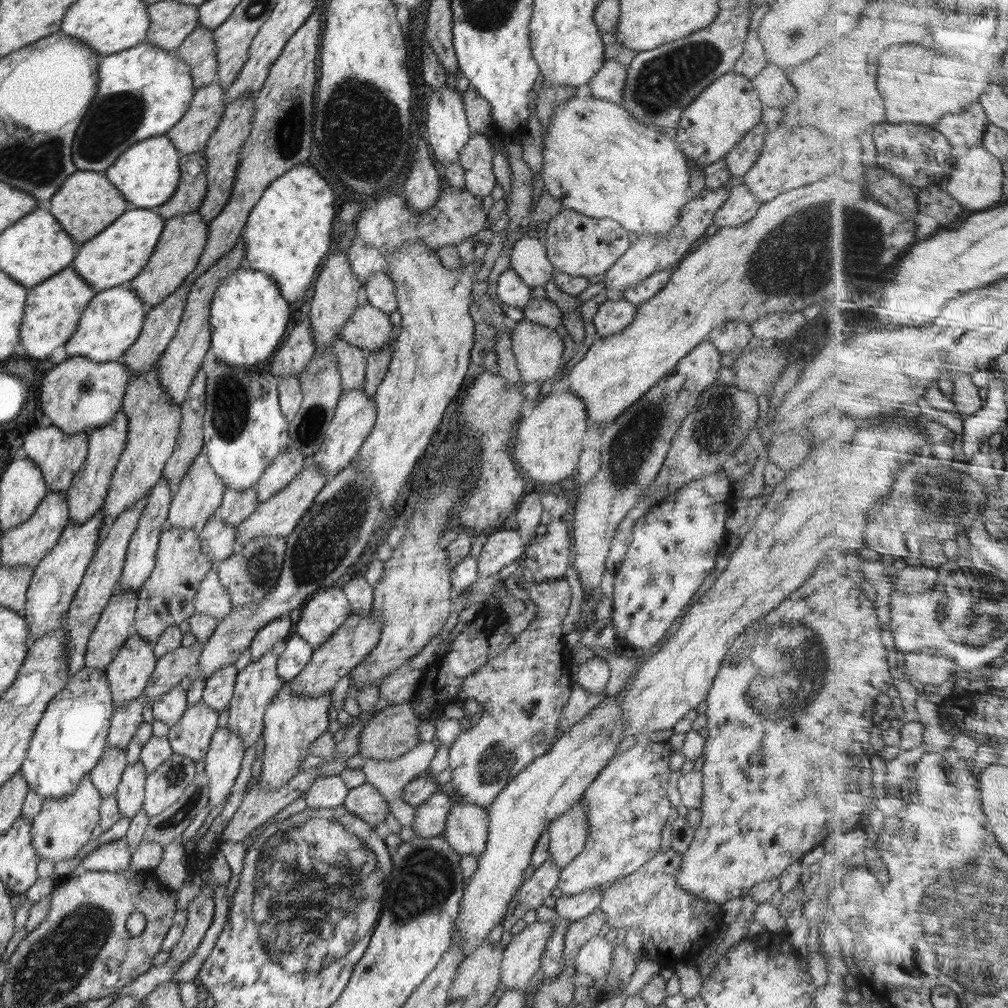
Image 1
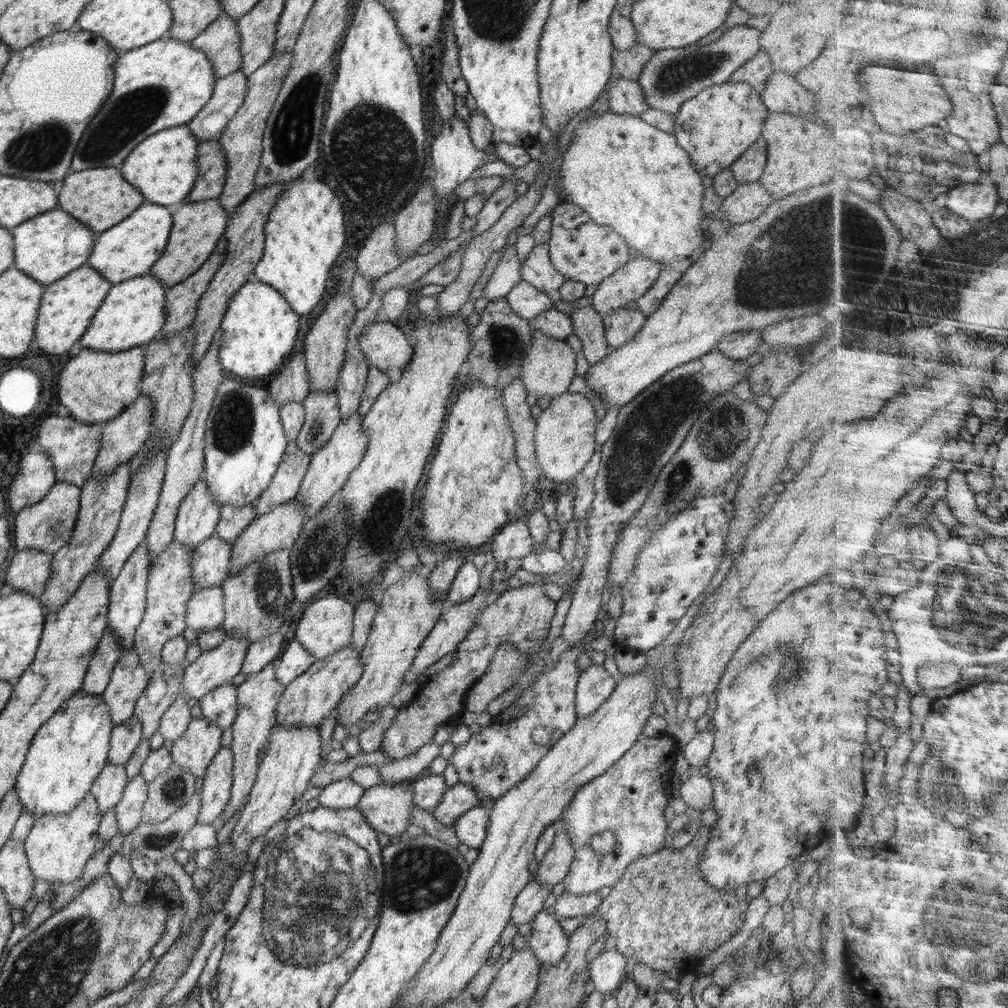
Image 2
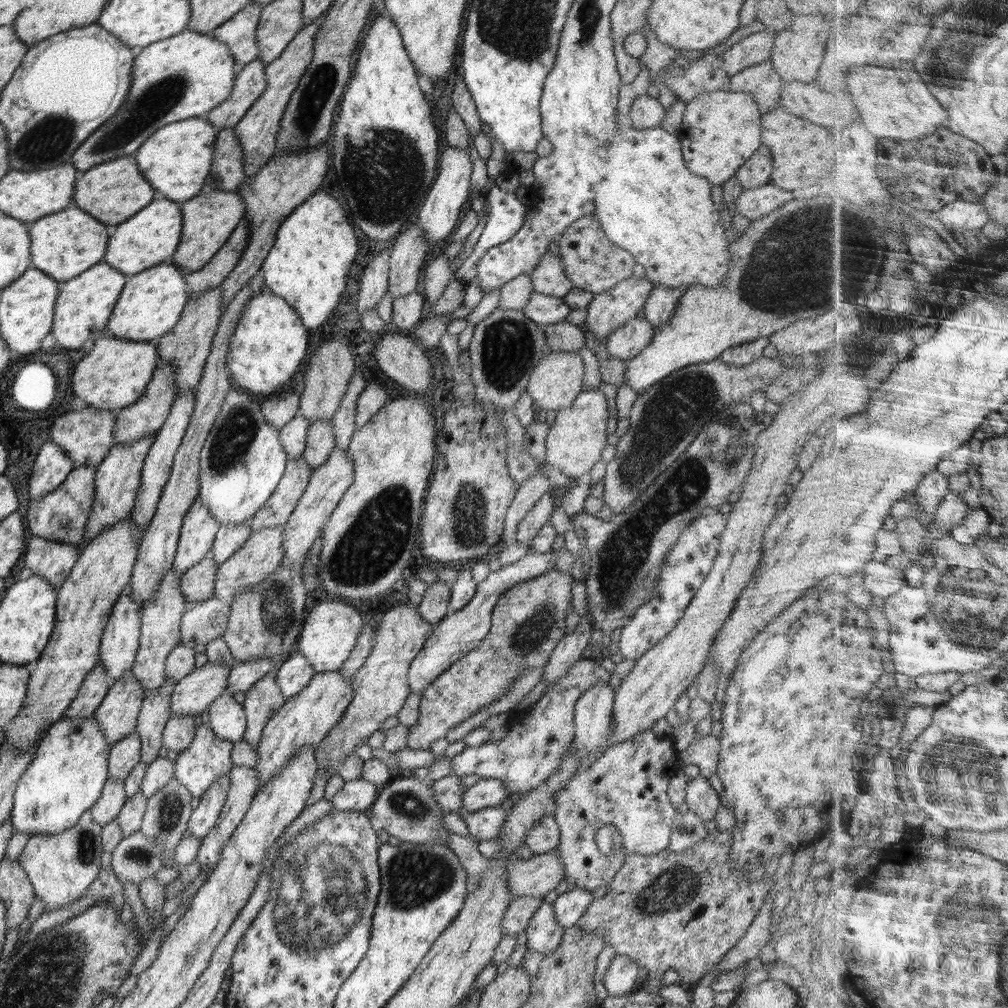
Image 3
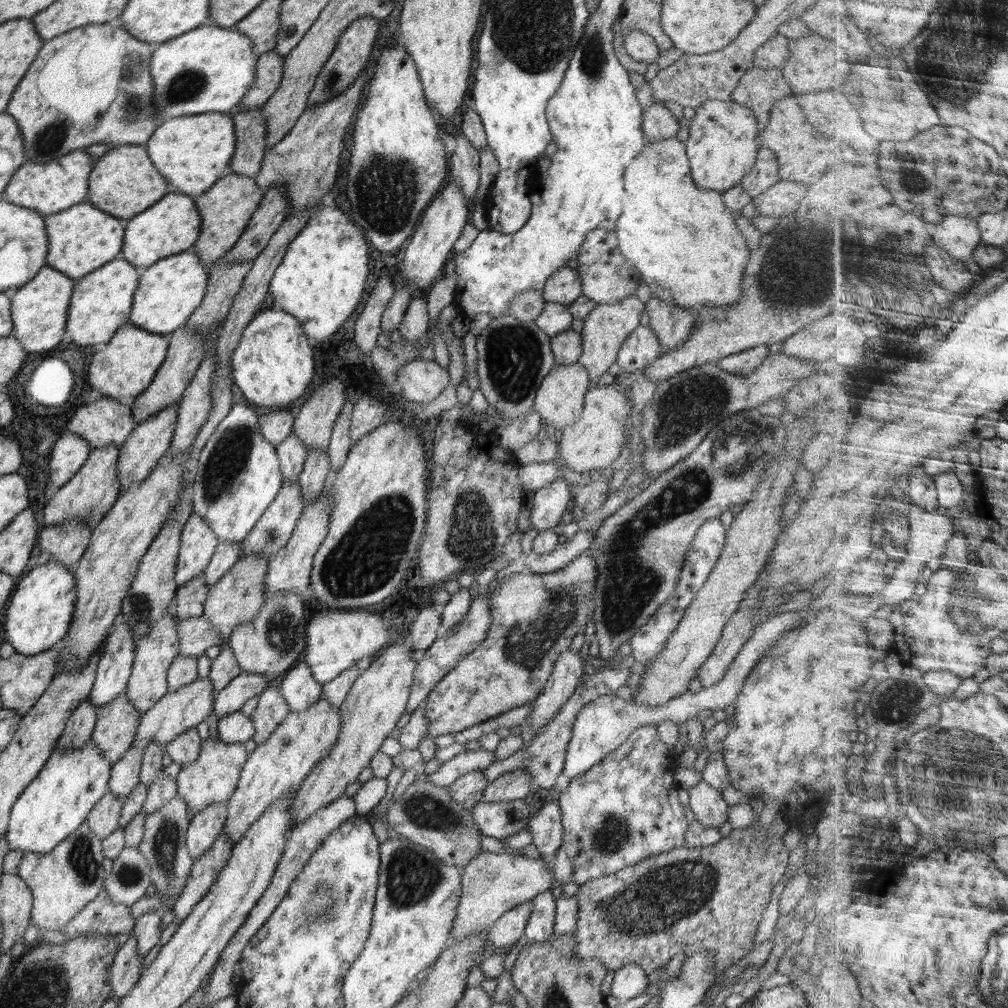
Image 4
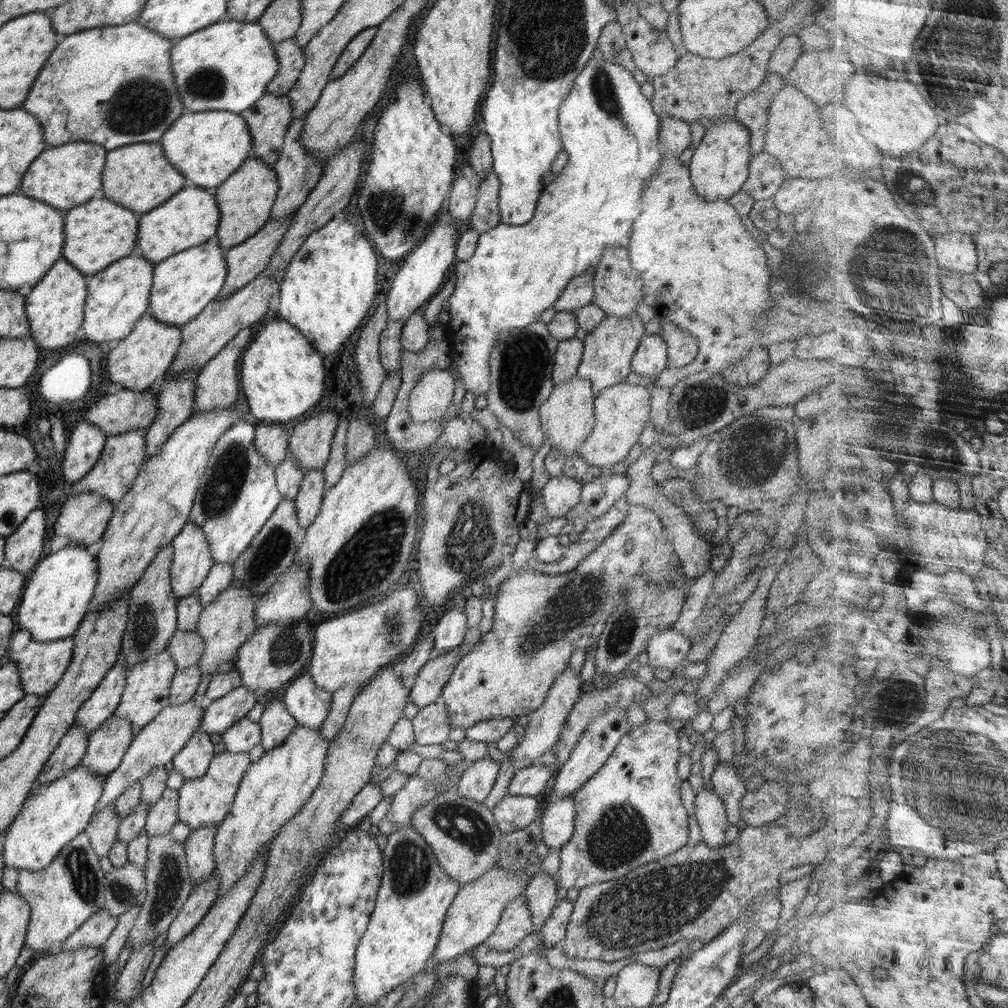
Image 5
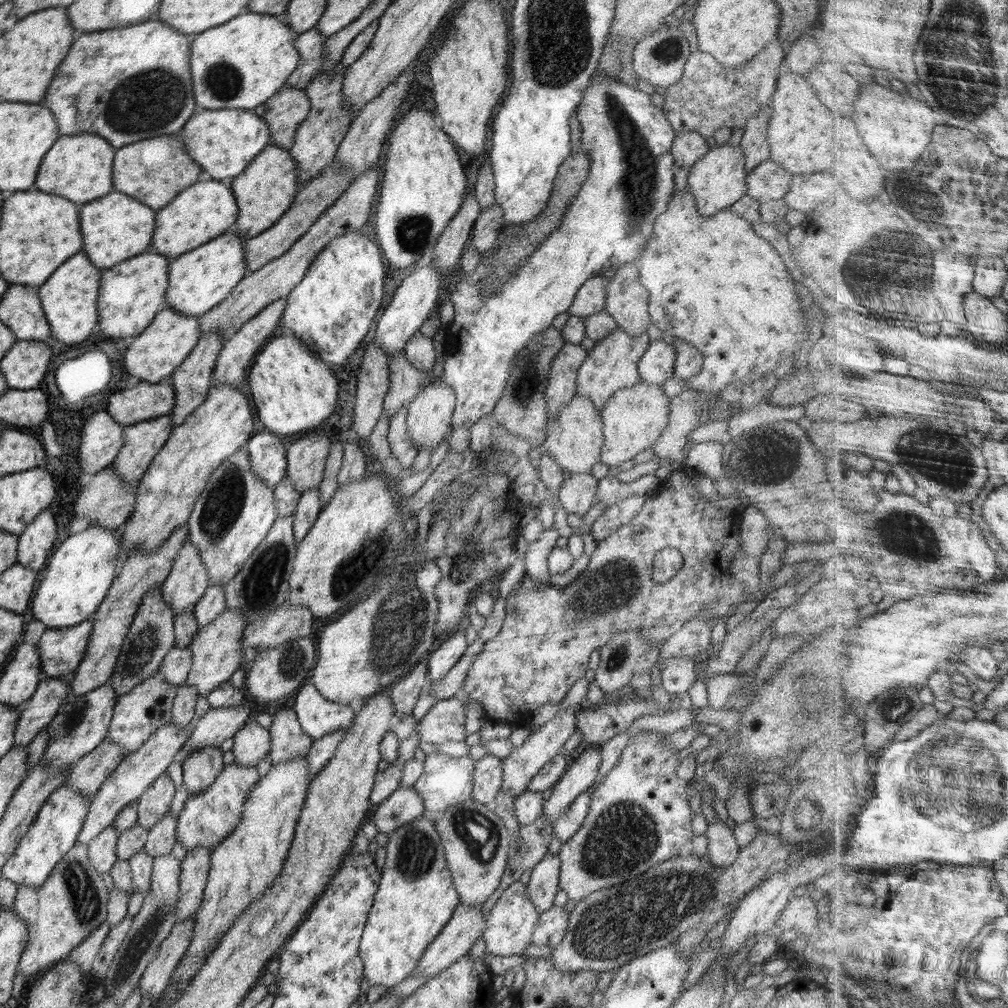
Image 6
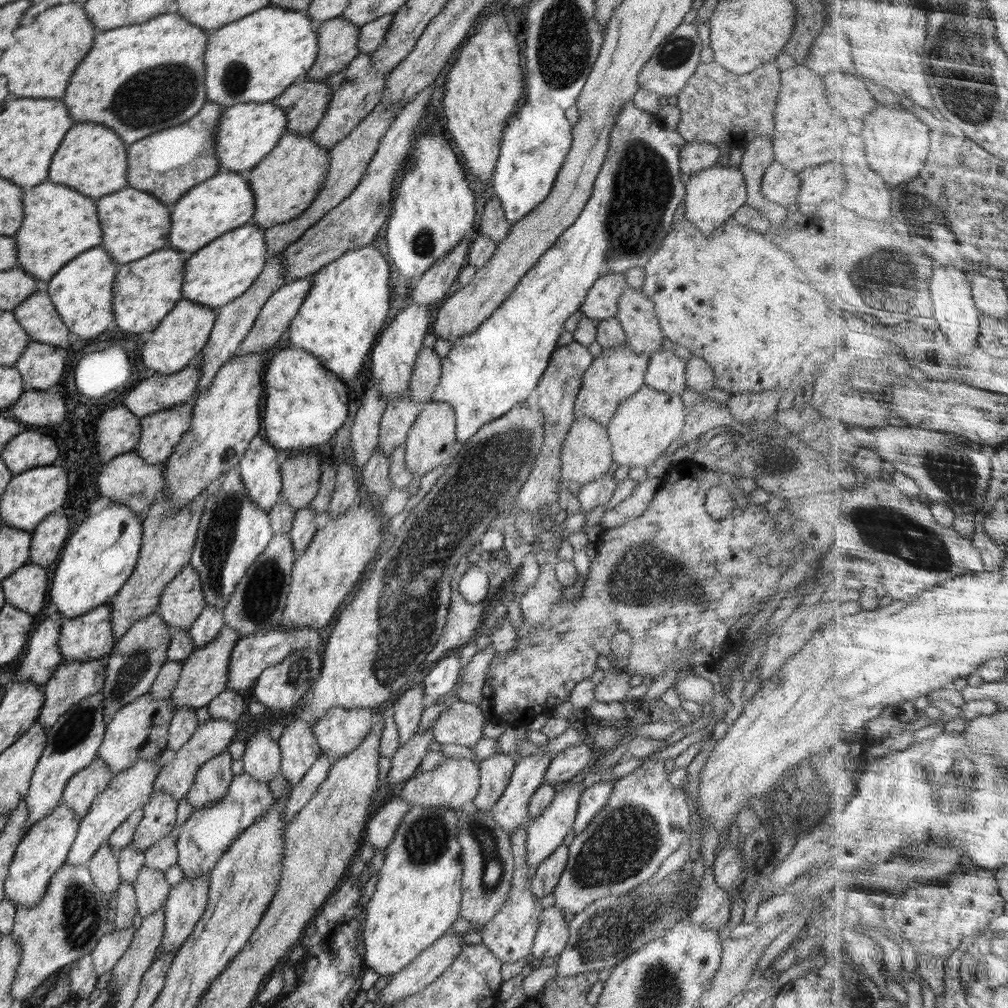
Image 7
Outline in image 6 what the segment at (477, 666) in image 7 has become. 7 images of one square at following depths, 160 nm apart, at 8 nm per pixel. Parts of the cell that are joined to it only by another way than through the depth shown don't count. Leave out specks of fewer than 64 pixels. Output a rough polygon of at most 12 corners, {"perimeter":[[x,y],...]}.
{"perimeter":[[485,638],[467,645],[464,654],[429,693],[437,699],[459,696]]}

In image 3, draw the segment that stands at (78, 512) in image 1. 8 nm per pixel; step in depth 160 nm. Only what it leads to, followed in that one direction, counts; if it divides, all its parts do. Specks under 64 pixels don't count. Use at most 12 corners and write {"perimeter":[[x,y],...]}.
{"perimeter":[[159,361],[142,397],[120,410],[114,443],[156,433],[175,402],[175,368]]}

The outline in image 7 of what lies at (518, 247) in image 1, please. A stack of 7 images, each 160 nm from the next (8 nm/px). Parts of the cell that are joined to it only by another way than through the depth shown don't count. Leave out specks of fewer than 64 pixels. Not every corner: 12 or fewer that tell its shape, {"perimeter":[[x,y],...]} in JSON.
{"perimeter":[[623,273],[601,276],[579,311],[596,321],[616,317],[628,284]]}

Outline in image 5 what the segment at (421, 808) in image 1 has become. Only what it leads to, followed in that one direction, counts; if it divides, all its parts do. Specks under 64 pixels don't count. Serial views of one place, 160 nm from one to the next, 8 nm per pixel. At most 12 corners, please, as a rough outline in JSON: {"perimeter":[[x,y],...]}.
{"perimeter":[[541,763],[515,769],[509,796],[536,797],[556,768]]}

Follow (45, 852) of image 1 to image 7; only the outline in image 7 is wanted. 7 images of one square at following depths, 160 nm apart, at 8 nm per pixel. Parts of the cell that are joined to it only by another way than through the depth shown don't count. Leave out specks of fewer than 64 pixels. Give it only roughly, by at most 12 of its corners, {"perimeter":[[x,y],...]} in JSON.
{"perimeter":[[66,862],[46,895],[15,906],[12,998],[90,955],[110,902]]}

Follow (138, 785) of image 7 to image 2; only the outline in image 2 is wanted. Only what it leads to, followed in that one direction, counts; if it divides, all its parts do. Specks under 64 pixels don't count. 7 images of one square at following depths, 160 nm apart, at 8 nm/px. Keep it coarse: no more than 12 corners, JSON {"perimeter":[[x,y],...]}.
{"perimeter":[[227,636],[185,667],[196,702],[241,672],[247,645]]}

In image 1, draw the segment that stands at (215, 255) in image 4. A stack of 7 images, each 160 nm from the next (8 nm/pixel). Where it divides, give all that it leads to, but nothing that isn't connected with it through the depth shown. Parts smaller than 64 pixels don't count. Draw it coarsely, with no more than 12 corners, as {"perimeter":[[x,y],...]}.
{"perimeter":[[165,220],[149,261],[127,284],[147,311],[195,269],[208,222]]}

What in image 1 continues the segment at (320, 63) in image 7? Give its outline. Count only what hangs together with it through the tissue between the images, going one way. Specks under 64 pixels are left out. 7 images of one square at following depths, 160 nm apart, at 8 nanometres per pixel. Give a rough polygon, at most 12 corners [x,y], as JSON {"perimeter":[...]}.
{"perimeter":[[218,81],[196,89],[165,132],[181,155],[204,151],[228,106]]}

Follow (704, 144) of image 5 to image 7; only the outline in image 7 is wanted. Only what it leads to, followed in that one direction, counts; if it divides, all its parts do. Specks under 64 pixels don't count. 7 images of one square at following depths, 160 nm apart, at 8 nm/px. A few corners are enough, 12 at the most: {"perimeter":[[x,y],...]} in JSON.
{"perimeter":[[712,165],[685,186],[685,218],[703,235],[747,202],[739,167]]}

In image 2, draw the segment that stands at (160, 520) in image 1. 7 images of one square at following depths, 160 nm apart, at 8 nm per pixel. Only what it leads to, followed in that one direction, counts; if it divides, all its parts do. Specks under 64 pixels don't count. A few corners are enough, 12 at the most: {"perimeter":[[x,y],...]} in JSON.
{"perimeter":[[142,542],[110,585],[108,620],[133,648],[151,558]]}

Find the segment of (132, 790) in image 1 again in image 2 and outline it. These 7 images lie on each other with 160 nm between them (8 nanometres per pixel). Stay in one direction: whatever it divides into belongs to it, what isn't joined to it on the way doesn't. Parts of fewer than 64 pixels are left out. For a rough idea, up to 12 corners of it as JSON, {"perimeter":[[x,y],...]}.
{"perimeter":[[143,776],[129,779],[116,804],[119,830],[136,828],[147,799]]}

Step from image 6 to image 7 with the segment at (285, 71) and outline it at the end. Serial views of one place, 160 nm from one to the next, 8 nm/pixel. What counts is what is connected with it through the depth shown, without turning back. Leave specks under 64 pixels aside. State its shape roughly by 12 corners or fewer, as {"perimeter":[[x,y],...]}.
{"perimeter":[[269,4],[209,34],[207,100],[268,102],[318,58],[307,11]]}

